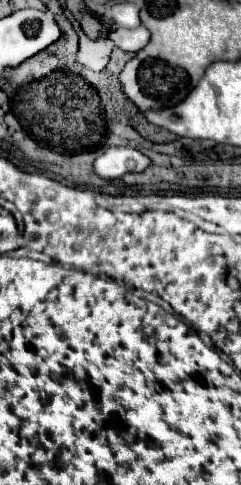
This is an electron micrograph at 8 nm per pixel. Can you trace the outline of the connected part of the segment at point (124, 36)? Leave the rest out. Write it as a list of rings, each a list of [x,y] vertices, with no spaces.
[[[145,26],[127,30],[127,28],[117,28],[115,32],[109,34],[109,38],[115,42],[115,46],[119,46],[121,50],[127,52],[137,52],[141,50],[147,42],[149,42],[149,30]]]

